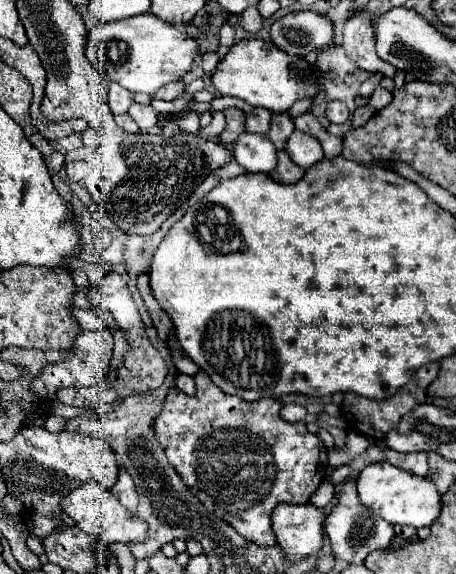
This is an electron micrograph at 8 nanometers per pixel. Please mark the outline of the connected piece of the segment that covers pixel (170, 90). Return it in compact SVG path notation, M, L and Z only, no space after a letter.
M182 81L168 83L161 87L161 91L155 93L155 99L161 99L161 101L171 101L175 97L179 97L181 93L184 93L185 85Z

